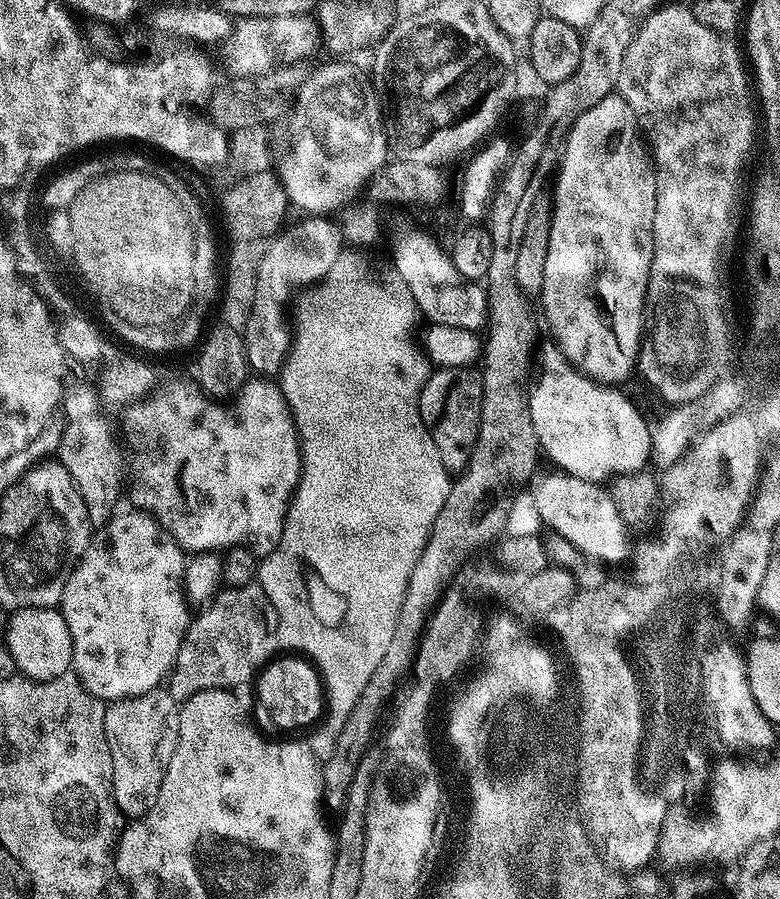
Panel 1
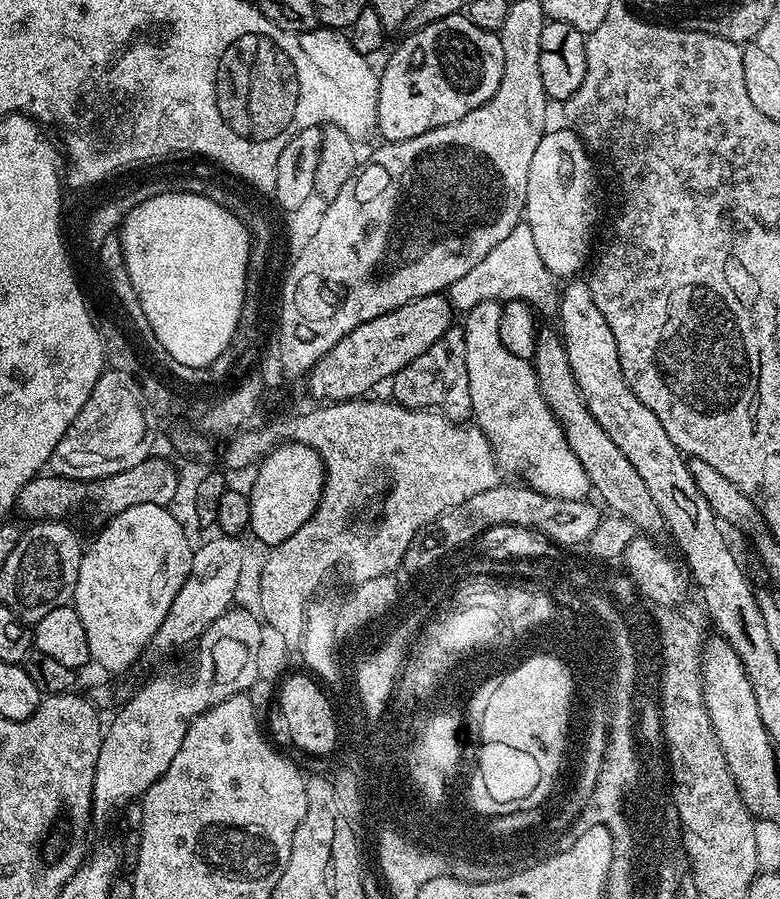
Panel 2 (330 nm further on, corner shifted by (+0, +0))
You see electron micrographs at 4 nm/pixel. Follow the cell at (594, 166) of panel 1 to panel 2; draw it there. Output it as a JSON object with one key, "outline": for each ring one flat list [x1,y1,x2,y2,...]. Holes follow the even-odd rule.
{"outline":[[563,127,558,129,557,132,552,132,553,130,545,131,542,142,538,142,538,150,534,150,534,162,530,162,530,174,528,175,528,189,526,190,524,210,526,213,526,223,534,234,534,243,538,245,538,254,542,254,542,262,546,262,546,270,550,270,553,276,557,278,572,278,583,270,584,263,588,260,588,251,592,248,592,231,596,228,596,172,592,169,593,157,590,155,584,141,572,131,571,127]]}

